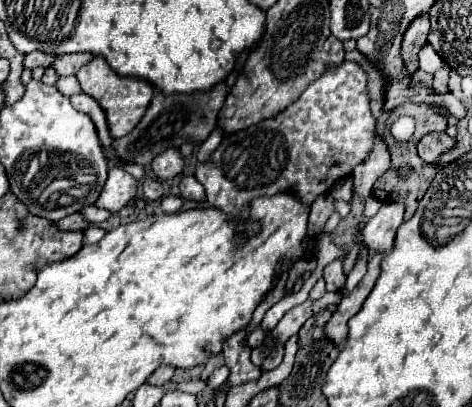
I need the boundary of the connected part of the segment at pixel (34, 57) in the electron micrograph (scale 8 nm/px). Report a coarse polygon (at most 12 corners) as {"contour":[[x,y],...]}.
{"contour":[[41,51],[25,55],[23,67],[49,67],[55,55]]}

